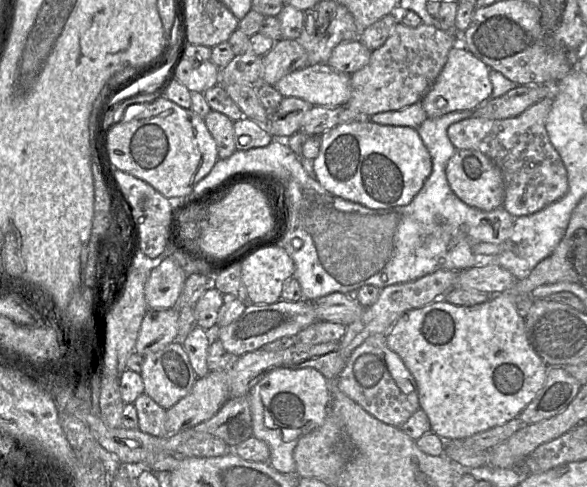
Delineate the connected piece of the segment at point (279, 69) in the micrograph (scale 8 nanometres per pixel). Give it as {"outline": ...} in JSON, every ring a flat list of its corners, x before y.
{"outline":[[281,39,262,58,261,84,274,86,281,78,308,66,308,56,297,40]]}

